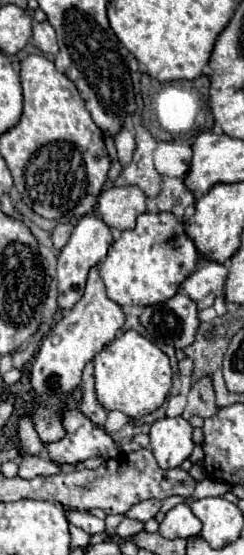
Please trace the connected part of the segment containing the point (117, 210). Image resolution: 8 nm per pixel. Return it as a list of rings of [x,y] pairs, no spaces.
[[[136,185],[104,189],[98,199],[98,213],[110,227],[134,229],[136,217],[146,213],[146,195]]]

